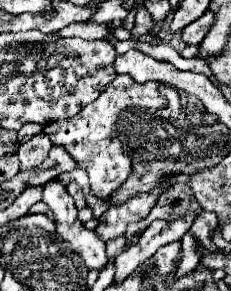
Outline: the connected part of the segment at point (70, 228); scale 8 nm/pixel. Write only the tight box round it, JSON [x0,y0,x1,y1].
[42,177,108,271]

